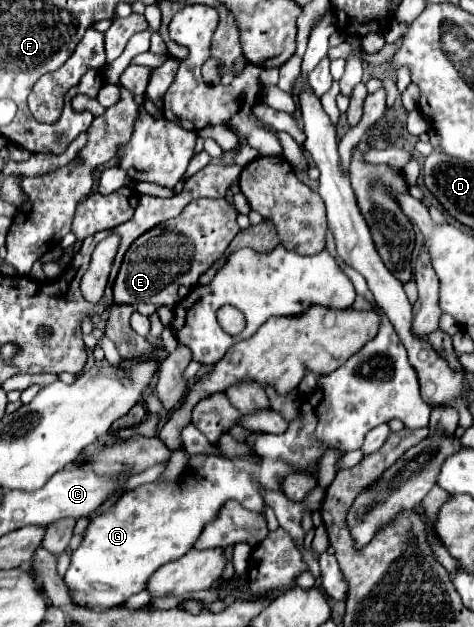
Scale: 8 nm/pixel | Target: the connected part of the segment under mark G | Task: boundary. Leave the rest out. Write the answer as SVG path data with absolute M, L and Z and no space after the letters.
M327 229L326 232L326 247L330 254L336 259L338 265L340 265L341 269L350 277L352 281L355 291L357 294L362 295L370 301L372 307L381 313L382 319L382 327L380 327L380 333L372 339L372 341L368 341L358 353L354 353L344 365L340 365L338 369L334 369L332 373L328 373L328 375L320 375L318 377L318 391L314 391L312 395L308 395L304 401L302 401L302 405L300 405L300 417L296 417L296 419L292 419L290 423L288 423L288 429L284 431L284 433L280 433L280 435L256 435L256 441L250 445L250 451L260 459L258 463L250 463L250 461L244 461L244 459L230 459L230 457L216 457L216 455L210 455L206 461L204 461L204 465L200 467L200 469L196 469L194 473L190 473L182 483L180 483L180 493L174 493L176 489L174 489L174 481L162 481L162 483L146 483L146 485L140 485L140 487L136 487L134 491L128 491L128 493L124 493L120 499L118 499L118 503L116 505L112 505L110 509L106 509L102 515L98 515L96 519L92 519L90 521L90 525L88 525L88 529L86 529L86 533L84 533L84 541L80 543L80 547L72 553L72 561L70 561L70 567L68 567L68 571L66 571L66 575L64 575L64 581L66 581L66 585L72 589L72 597L74 597L74 601L78 603L78 605L88 605L88 607L92 607L92 609L108 609L108 607L114 607L114 605L120 605L120 603L124 603L128 597L132 597L132 595L136 595L136 593L140 593L142 589L146 589L148 587L148 579L150 579L150 575L158 569L158 567L162 567L164 563L168 563L168 561L174 561L174 559L180 559L190 547L194 547L194 543L198 541L198 537L200 537L200 533L202 533L202 529L210 523L210 521L214 521L216 517L218 517L218 513L220 513L220 509L224 507L224 503L226 501L238 501L244 509L256 509L256 511L264 511L264 507L266 507L266 503L264 503L264 497L262 497L262 493L260 493L260 489L258 487L264 487L264 489L268 489L268 491L278 491L278 493L284 493L282 491L282 479L284 477L288 477L290 473L300 473L300 471L304 471L304 469L308 469L310 465L316 465L322 457L324 457L324 453L328 451L328 449L336 449L336 451L340 451L342 455L346 455L346 453L350 453L350 451L356 451L356 449L360 449L362 445L364 445L364 437L366 437L366 433L370 431L370 429L374 429L374 427L378 427L378 425L382 425L382 423L388 423L388 421L392 421L392 419L400 419L402 423L408 429L422 429L422 427L428 427L428 421L430 421L431 407L428 407L424 401L422 401L422 397L420 397L420 393L418 393L418 377L416 377L416 371L412 369L412 365L410 365L410 361L408 361L408 355L406 355L406 349L404 349L404 345L402 345L402 341L400 341L400 337L396 335L396 331L392 329L392 325L390 325L390 321L386 319L384 313L378 309L374 303L374 297L370 290L368 289L368 285L366 280L360 273L356 270L348 267L346 263L344 263L343 259L341 259L336 252L335 240L332 232Z

